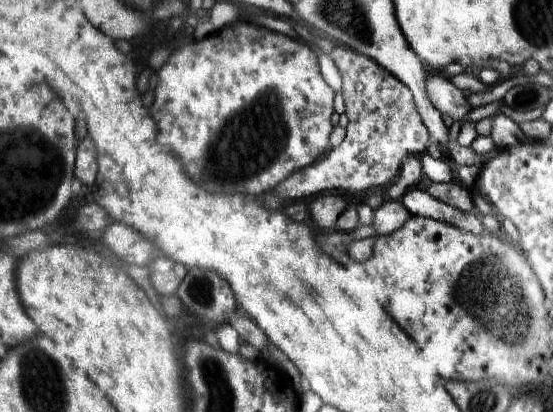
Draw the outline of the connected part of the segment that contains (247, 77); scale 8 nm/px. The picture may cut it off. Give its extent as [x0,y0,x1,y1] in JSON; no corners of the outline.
[151,20,333,195]

